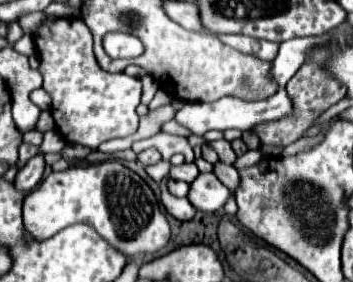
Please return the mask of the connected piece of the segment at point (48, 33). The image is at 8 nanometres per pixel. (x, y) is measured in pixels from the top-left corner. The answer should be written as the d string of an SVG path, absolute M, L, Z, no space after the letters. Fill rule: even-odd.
M79 17L45 19L35 31L35 45L41 59L43 89L53 95L55 127L67 141L97 149L103 141L129 137L137 131L135 109L141 102L141 79L103 71L93 55L93 37Z

